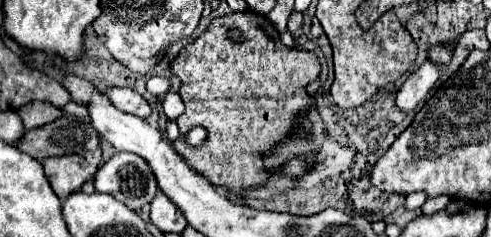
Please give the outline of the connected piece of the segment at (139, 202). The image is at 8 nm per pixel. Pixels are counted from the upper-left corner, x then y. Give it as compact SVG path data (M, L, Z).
M117 152L97 170L93 184L97 192L111 194L135 212L149 204L159 190L149 164L133 152Z

